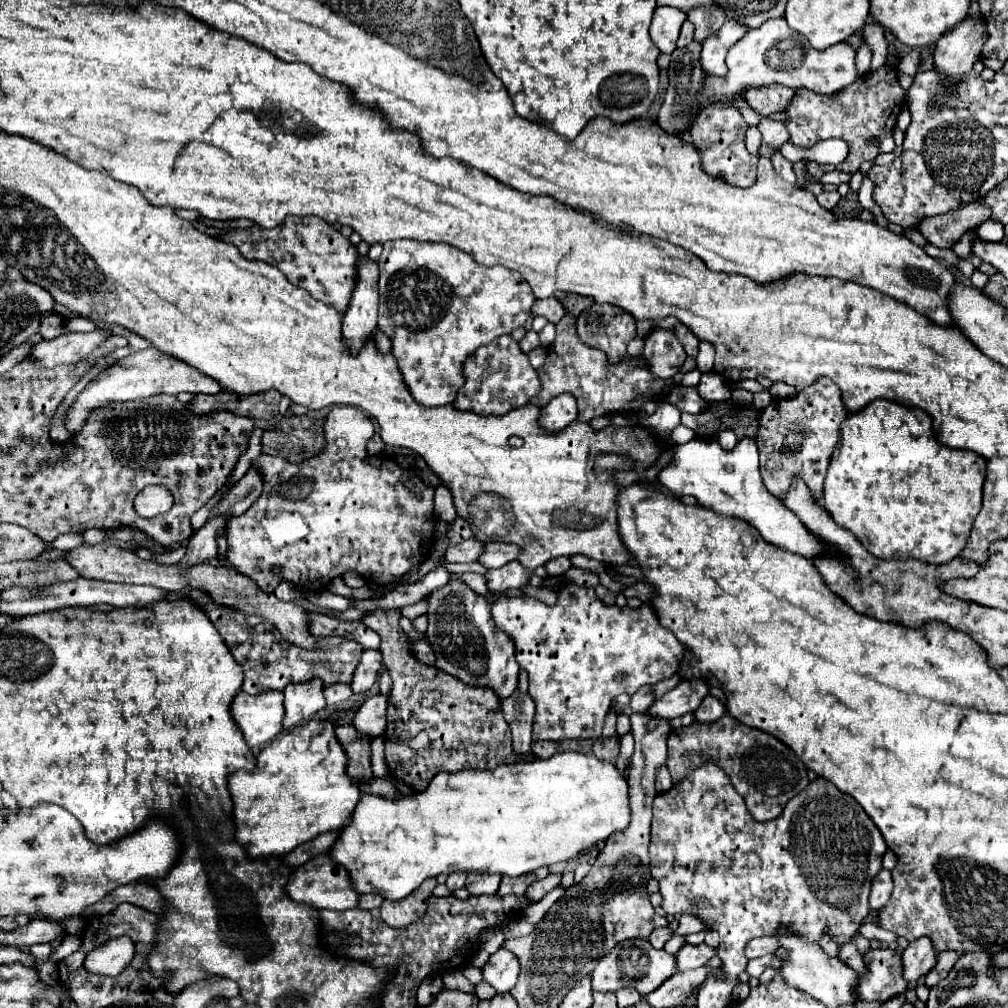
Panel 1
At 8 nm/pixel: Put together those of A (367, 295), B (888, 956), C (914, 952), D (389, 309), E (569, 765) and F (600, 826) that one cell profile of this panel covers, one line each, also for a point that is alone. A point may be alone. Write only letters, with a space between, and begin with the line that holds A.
A
B
C
D
E F

